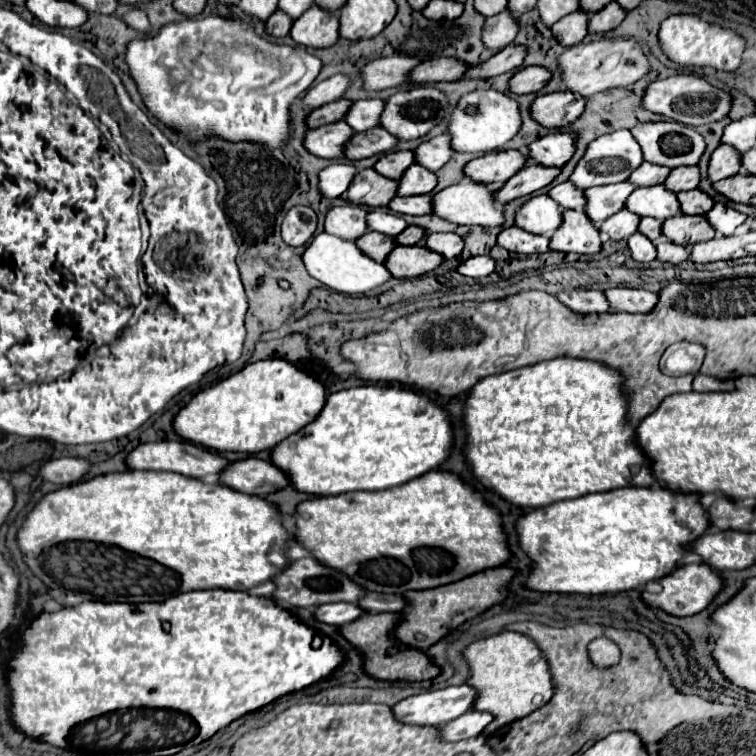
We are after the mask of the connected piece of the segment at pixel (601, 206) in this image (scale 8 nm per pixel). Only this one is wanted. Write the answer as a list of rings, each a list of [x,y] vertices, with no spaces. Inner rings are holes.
[[[623,182],[623,184],[607,184],[607,186],[599,186],[599,188],[587,188],[587,204],[585,204],[585,212],[589,216],[589,220],[599,226],[601,222],[605,222],[607,218],[611,218],[615,212],[619,212],[627,200],[627,196],[635,190],[633,184]]]

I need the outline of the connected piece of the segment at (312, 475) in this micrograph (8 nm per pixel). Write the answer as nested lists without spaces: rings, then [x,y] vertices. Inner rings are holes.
[[[367,384],[329,394],[323,412],[319,412],[319,416],[307,424],[307,428],[295,432],[295,436],[287,436],[287,440],[281,440],[271,450],[269,460],[281,472],[285,472],[297,492],[331,496],[351,490],[383,490],[405,484],[411,478],[437,468],[451,454],[451,446],[453,432],[449,426],[449,416],[441,406],[407,388]]]

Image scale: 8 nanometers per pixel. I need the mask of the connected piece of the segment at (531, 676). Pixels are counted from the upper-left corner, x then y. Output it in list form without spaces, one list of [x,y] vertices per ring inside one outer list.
[[[499,632],[489,638],[473,640],[465,650],[463,658],[469,666],[467,686],[475,688],[477,698],[473,710],[493,714],[493,722],[483,730],[483,734],[491,734],[531,712],[545,706],[553,696],[553,682],[549,664],[543,652],[531,644],[527,636],[517,632]]]

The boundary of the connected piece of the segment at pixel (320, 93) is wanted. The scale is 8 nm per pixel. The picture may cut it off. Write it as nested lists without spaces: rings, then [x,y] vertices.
[[[331,76],[319,84],[313,84],[303,96],[301,96],[301,104],[303,108],[319,108],[323,104],[329,104],[333,100],[339,100],[343,96],[343,92],[351,86],[351,78],[349,76]]]

